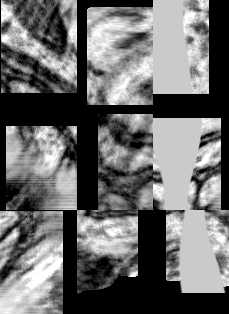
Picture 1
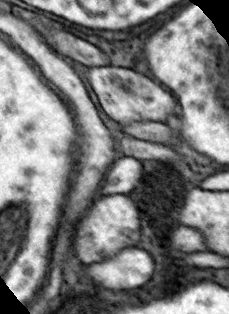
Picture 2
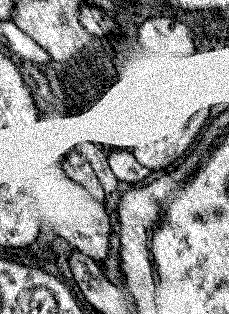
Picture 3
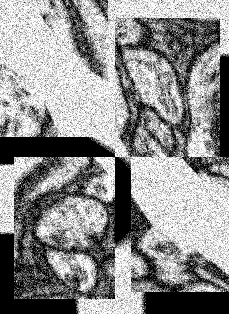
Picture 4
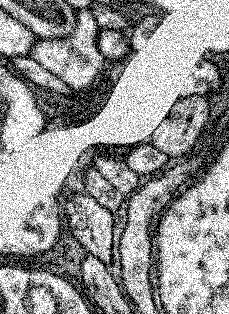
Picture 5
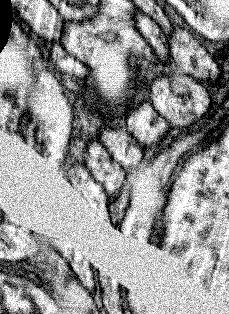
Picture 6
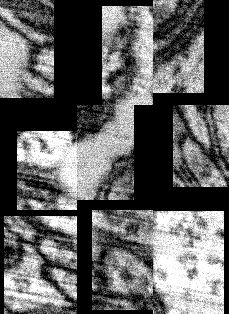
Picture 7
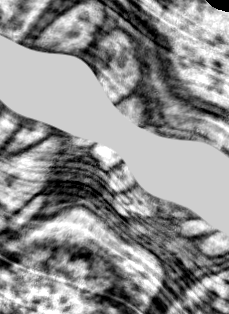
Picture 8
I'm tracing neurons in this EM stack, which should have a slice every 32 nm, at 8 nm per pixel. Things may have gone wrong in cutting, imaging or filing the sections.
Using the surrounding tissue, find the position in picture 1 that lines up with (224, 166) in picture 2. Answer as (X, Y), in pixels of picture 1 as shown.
(19, 250)

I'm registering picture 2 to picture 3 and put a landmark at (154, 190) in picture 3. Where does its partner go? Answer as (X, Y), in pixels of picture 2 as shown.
(86, 180)

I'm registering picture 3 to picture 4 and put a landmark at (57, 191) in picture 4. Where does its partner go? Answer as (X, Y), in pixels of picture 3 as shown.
(168, 177)

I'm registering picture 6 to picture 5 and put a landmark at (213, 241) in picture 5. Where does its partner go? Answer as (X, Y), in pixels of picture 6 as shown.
(220, 198)

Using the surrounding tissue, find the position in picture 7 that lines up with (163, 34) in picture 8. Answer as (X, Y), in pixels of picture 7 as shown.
(198, 45)

